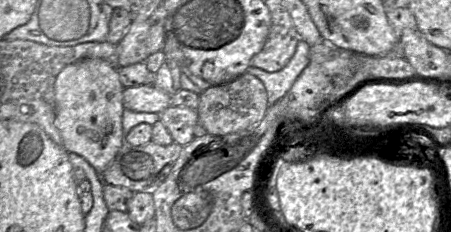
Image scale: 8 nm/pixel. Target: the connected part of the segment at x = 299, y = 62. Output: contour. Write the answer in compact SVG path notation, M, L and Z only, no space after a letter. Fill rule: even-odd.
M300 39L296 51L287 65L276 72L266 72L254 66L248 66L246 72L258 78L264 85L268 106L281 99L292 87L303 69L309 64L310 46Z

